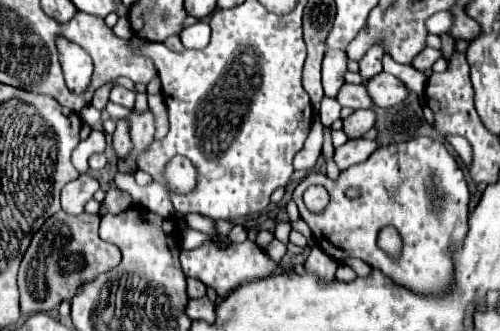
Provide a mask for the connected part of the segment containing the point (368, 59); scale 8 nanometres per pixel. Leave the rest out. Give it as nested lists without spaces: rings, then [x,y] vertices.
[[[373,44],[367,54],[361,58],[359,66],[361,66],[361,76],[363,80],[369,80],[371,76],[379,74],[383,68],[381,68],[381,58],[383,58],[383,46],[381,44]]]

